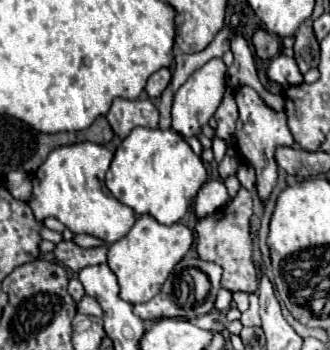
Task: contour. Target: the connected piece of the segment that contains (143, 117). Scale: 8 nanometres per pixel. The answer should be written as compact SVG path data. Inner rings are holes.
M116 98L106 118L118 138L126 138L136 126L158 128L158 110L150 100Z

